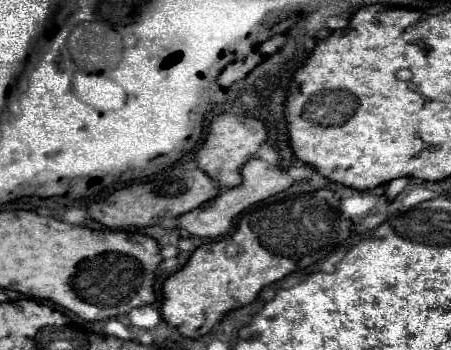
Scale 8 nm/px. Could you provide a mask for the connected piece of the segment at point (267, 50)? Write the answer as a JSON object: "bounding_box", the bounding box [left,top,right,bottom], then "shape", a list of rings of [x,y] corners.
{"bounding_box":[258,36,284,56],"shape":[[[274,36],[274,38],[266,40],[264,44],[260,44],[258,50],[260,50],[264,56],[272,56],[272,54],[276,54],[282,46],[284,46],[284,38],[282,38],[282,36]]]}

